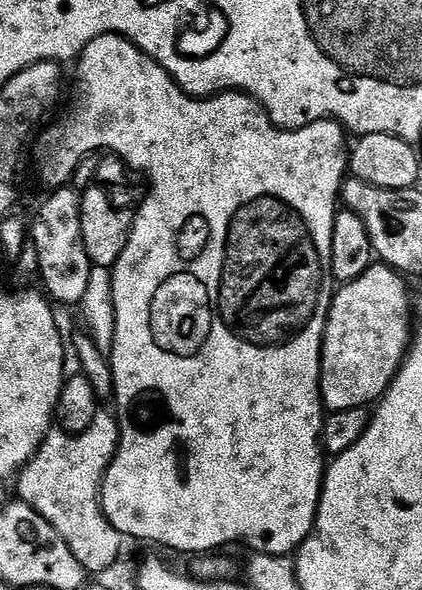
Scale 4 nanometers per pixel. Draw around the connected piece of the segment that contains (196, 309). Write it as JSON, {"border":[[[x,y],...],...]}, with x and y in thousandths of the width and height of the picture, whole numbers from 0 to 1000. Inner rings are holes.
{"border":[[[282,58],[230,61],[230,68],[213,71],[199,81],[197,90],[187,93],[178,115],[178,146],[187,151],[187,161],[171,169],[168,188],[152,197],[149,208],[142,214],[114,212],[90,229],[88,239],[81,242],[81,247],[85,246],[83,268],[92,273],[92,302],[111,314],[109,320],[126,324],[156,317],[166,310],[171,298],[178,297],[178,286],[187,273],[209,264],[232,263],[237,258],[251,258],[256,263],[284,268],[294,281],[308,285],[313,290],[332,288],[358,307],[358,317],[348,322],[348,337],[332,346],[329,363],[325,356],[310,378],[310,398],[296,414],[296,427],[287,427],[277,447],[263,458],[263,486],[268,488],[268,515],[273,517],[273,575],[268,576],[268,590],[258,602],[258,612],[263,629],[268,631],[268,644],[273,646],[268,686],[275,688],[270,693],[277,697],[282,712],[282,764],[273,769],[273,778],[263,783],[263,792],[256,793],[254,805],[244,810],[239,849],[249,875],[258,881],[258,888],[268,888],[268,895],[277,895],[277,902],[291,905],[294,914],[310,915],[310,912],[332,912],[339,919],[370,919],[372,924],[389,925],[396,932],[417,932],[424,939],[491,942],[502,936],[526,934],[519,932],[526,925],[547,925],[555,919],[569,919],[571,924],[588,925],[588,934],[607,939],[697,941],[709,927],[716,925],[718,917],[735,908],[739,898],[746,895],[746,876],[756,866],[756,837],[765,832],[765,807],[770,802],[770,781],[765,783],[765,776],[770,778],[770,764],[763,747],[770,690],[765,673],[756,663],[756,632],[761,631],[761,603],[765,602],[765,564],[775,554],[775,531],[784,527],[784,508],[789,503],[784,429],[789,427],[791,373],[799,351],[808,342],[813,310],[827,295],[825,229],[801,207],[782,203],[744,207],[711,220],[668,219],[645,207],[630,186],[595,161],[573,156],[540,156],[495,166],[457,166],[450,159],[441,159],[405,134],[400,122],[391,122],[391,115],[382,115],[382,108],[365,105],[353,93],[327,85],[306,66],[289,64]]]}

